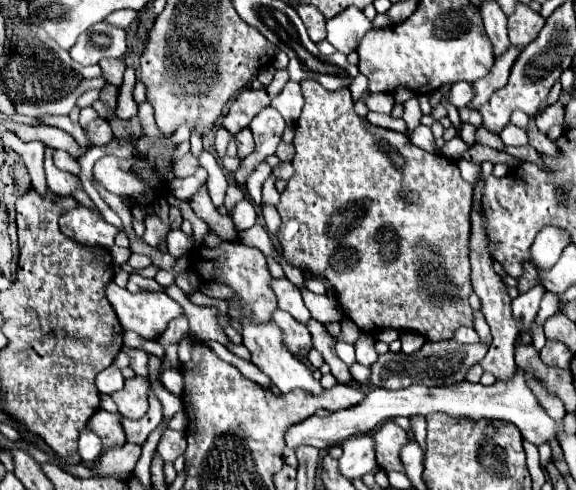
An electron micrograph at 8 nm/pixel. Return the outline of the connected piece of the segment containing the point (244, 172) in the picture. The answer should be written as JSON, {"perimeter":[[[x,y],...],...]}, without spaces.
{"perimeter":[[[267,108],[263,112],[259,112],[253,122],[249,124],[253,136],[255,136],[255,152],[247,158],[241,160],[241,166],[237,172],[233,172],[235,176],[235,182],[239,186],[245,186],[247,184],[247,178],[249,174],[257,168],[259,162],[263,162],[269,154],[275,154],[275,148],[277,144],[281,142],[281,136],[283,136],[283,130],[285,130],[285,120],[283,116],[275,110],[275,108]]]}

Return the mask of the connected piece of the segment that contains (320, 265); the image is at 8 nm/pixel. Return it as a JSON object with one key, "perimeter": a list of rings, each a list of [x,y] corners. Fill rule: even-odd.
{"perimeter":[[[303,80],[301,82],[303,96],[305,96],[305,106],[303,112],[297,120],[295,126],[295,158],[293,166],[297,174],[289,180],[287,190],[281,194],[281,200],[277,204],[277,210],[281,214],[281,226],[277,232],[279,244],[283,258],[287,264],[297,266],[297,268],[307,268],[313,274],[319,274],[333,284],[337,292],[339,306],[343,314],[357,324],[361,332],[375,332],[379,328],[395,328],[395,330],[415,330],[423,334],[427,340],[445,340],[453,338],[455,330],[459,326],[469,326],[473,328],[473,310],[469,306],[469,296],[473,292],[471,286],[471,266],[469,266],[469,234],[471,234],[471,222],[469,222],[469,212],[471,212],[471,196],[473,196],[473,186],[467,184],[459,168],[453,160],[447,160],[443,154],[431,154],[425,152],[417,146],[413,146],[405,134],[377,128],[369,124],[365,118],[359,118],[353,110],[353,100],[349,102],[349,88],[339,88],[335,92],[325,90],[317,80]]]}

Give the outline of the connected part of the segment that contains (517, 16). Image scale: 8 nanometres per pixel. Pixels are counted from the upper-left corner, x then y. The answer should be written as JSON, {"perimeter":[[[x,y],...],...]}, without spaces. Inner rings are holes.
{"perimeter":[[[521,4],[515,8],[515,12],[509,16],[509,40],[513,46],[527,46],[533,42],[543,28],[545,18],[539,16],[539,12],[531,10],[527,4]]]}

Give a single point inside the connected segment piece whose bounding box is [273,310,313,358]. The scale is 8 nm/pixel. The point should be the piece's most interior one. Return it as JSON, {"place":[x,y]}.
{"place":[297,338]}

